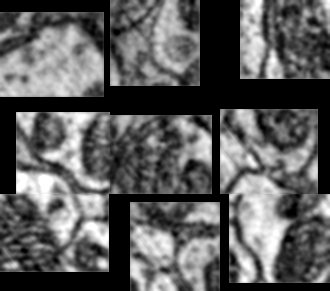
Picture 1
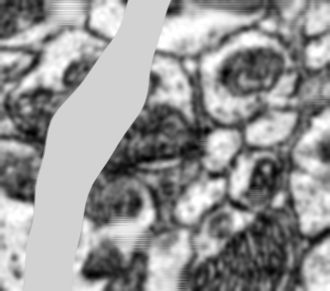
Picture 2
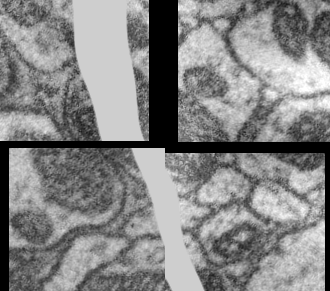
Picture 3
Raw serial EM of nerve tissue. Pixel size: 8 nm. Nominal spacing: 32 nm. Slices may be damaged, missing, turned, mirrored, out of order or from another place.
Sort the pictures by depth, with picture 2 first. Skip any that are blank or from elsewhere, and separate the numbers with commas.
2, 1, 3

